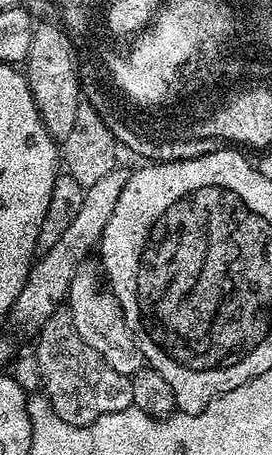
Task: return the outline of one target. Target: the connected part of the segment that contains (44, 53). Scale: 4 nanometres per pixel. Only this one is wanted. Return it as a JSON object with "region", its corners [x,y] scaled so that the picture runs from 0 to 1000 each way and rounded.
{"region":[[[143,48],[129,57],[118,73],[118,108],[103,108],[103,125],[88,141],[88,163],[132,222],[132,240],[147,248],[162,284],[176,284],[202,310],[224,310],[250,301],[250,290],[265,286],[265,273],[279,266],[279,240],[294,224],[294,138],[279,127],[276,97],[257,92],[257,79],[210,48],[199,51]]]}

